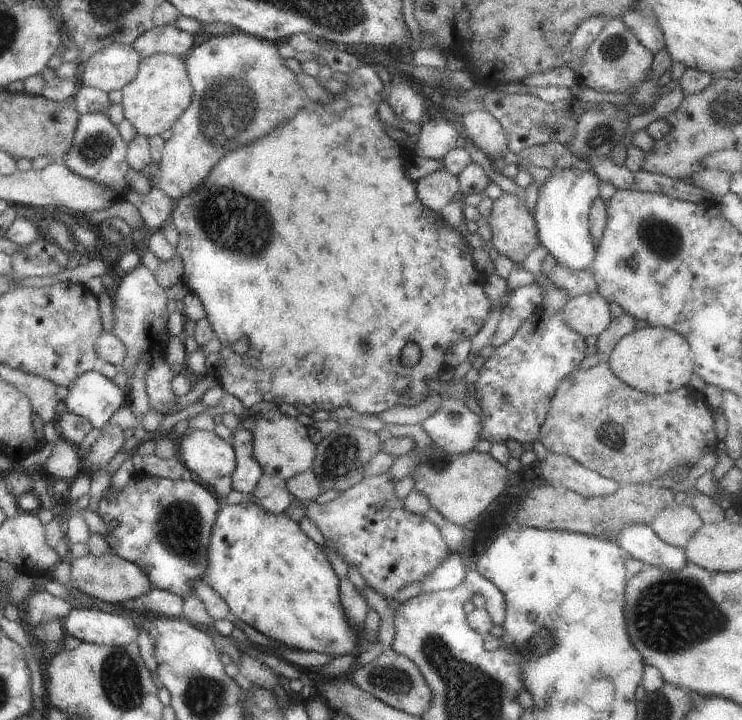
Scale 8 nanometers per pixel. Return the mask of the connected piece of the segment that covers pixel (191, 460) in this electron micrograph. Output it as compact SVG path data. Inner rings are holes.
M194 430L183 435L177 455L186 472L193 471L210 486L215 479L230 475L235 466L233 447L212 430Z

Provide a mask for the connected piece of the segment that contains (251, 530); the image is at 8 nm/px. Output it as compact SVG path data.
M251 501L222 504L211 525L207 550L208 563L201 580L223 599L230 616L291 650L334 654L335 657L351 654L359 646L357 639L361 631L355 631L350 626L342 611L338 576L333 573L320 546L309 539L299 529L298 522L285 513L267 512Z

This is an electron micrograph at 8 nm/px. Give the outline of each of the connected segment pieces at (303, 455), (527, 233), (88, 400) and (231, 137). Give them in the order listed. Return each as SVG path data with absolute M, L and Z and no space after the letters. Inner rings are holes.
M273 408L253 419L250 426L253 458L263 473L277 475L277 478L286 481L294 474L310 468L315 446L309 441L306 427L296 418L287 417Z
M502 193L493 200L485 221L491 230L491 238L487 242L488 247L495 248L497 254L510 258L515 264L520 264L537 244L533 215L525 207L523 199L517 195Z
M97 370L81 373L66 388L67 394L62 400L65 410L82 416L98 429L120 406L128 404L127 390L117 388Z
M234 31L219 36L198 39L184 56L187 78L192 86L192 95L187 108L170 126L171 136L164 142L158 162L155 186L175 202L196 189L219 162L219 159L234 148L256 141L269 134L276 126L290 119L309 101L305 91L295 81L295 75L285 67L277 53L274 42L258 39L250 34Z

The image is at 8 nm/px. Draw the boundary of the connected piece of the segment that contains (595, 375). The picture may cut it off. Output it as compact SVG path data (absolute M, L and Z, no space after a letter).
M603 360L590 368L575 368L558 382L554 394L547 405L545 418L539 427L538 440L545 446L547 451L564 454L565 456L572 458L581 466L600 474L603 478L615 482L618 487L635 486L635 484L643 484L643 486L647 486L647 484L651 484L653 480L660 478L663 474L669 472L669 470L677 468L677 466L685 466L686 464L688 467L691 467L698 458L703 459L706 454L716 452L716 448L721 446L721 444L717 437L715 437L715 432L713 431L711 411L711 407L709 407L704 400L704 395L687 386L679 387L674 391L660 395L652 395L635 390L634 388L623 384L623 382L611 372L606 360Z

